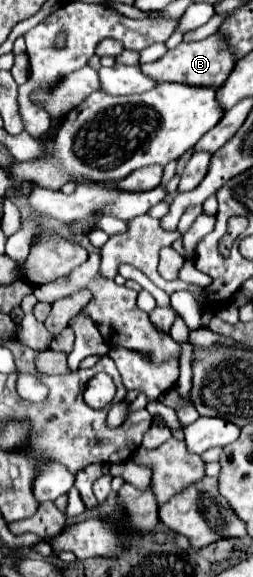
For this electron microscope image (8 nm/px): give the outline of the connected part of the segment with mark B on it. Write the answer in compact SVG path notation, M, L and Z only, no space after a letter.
M215 35L195 41L195 43L179 43L175 49L169 49L161 59L153 63L143 63L141 73L153 81L173 81L173 83L183 83L191 87L219 87L227 75L231 73L235 61L231 61L231 53L223 53L219 49L219 41L215 41Z

